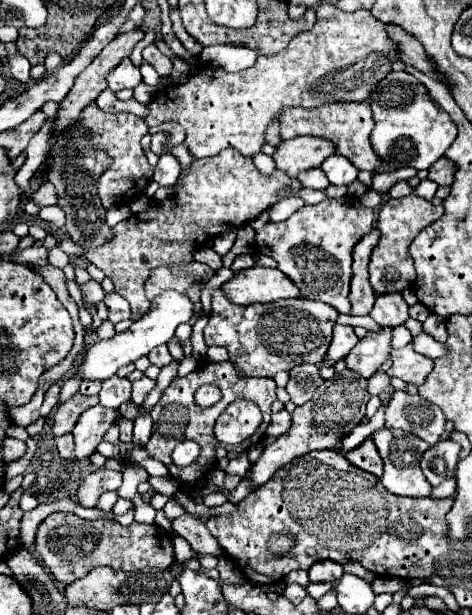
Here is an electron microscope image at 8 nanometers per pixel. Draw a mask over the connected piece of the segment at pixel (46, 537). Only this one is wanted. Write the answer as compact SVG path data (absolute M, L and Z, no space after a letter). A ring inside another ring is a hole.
M55 512L41 522L35 536L35 552L41 562L51 570L51 574L63 584L75 582L97 566L139 572L145 566L167 570L175 562L169 532L165 532L157 524L133 522L131 526L121 526L119 522L103 518L83 520L71 512Z

